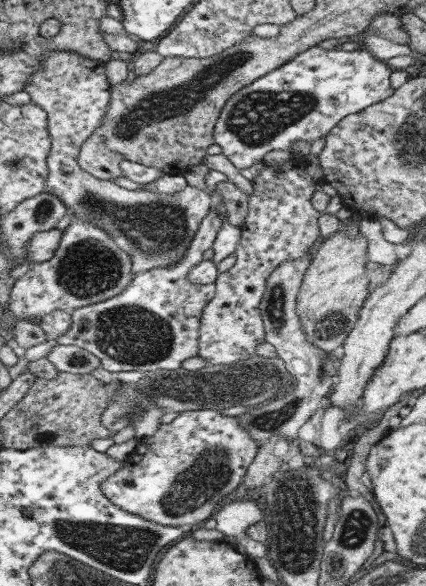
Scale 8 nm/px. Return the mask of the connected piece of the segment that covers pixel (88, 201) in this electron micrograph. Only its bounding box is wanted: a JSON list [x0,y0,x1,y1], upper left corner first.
[24,50,211,275]

